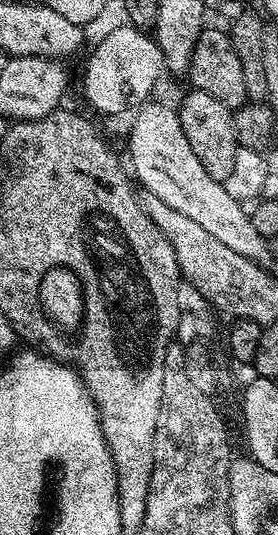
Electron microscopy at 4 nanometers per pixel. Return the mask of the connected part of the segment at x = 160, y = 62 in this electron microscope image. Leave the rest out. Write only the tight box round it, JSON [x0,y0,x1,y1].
[83,24,166,114]

